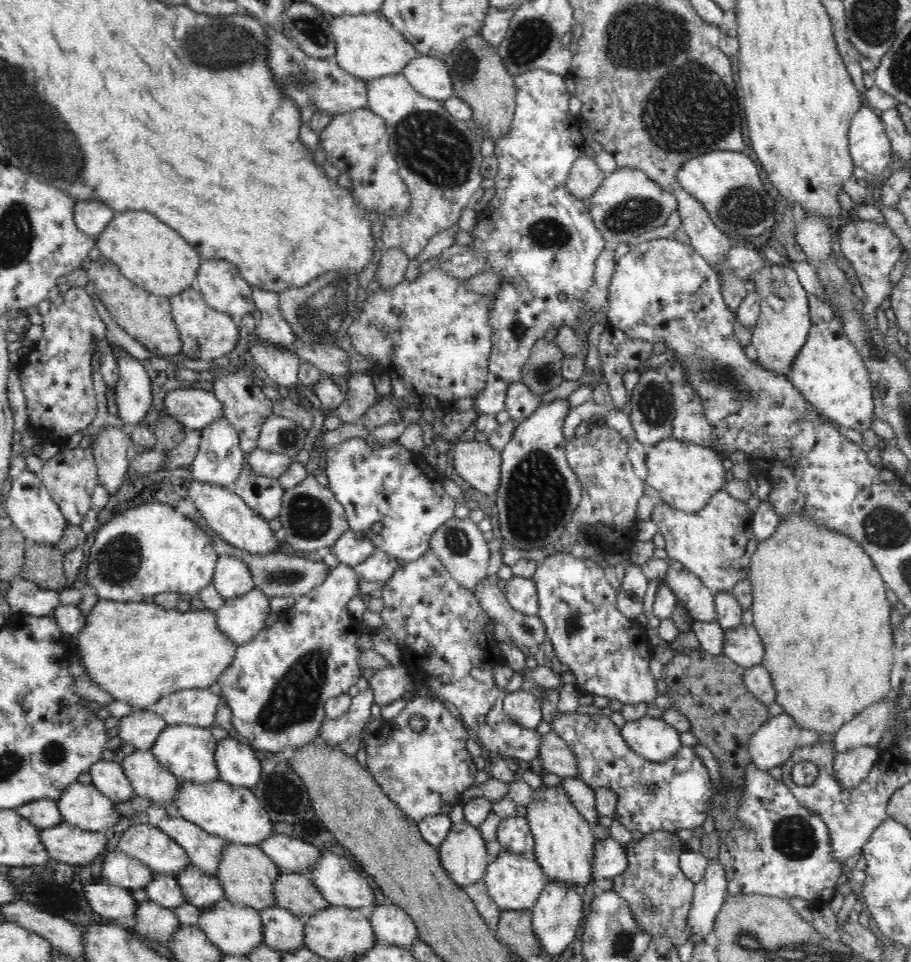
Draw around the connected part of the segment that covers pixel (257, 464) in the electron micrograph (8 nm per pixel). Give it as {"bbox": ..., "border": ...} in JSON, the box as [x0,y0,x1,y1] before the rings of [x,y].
{"bbox":[243,447,290,479],"border":[[[256,447],[245,454],[243,469],[250,469],[256,475],[278,479],[288,468],[288,462],[290,462],[288,455],[268,452]]]}

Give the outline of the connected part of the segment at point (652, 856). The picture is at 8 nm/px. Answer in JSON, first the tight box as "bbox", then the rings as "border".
{"bbox":[612,830,708,946],"border":[[[657,830],[637,841],[628,841],[626,861],[628,866],[622,874],[612,876],[612,889],[624,899],[636,919],[636,925],[650,934],[652,940],[668,937],[672,944],[679,946],[686,942],[686,914],[692,907],[692,896],[697,882],[706,874],[708,859],[700,851],[692,851],[682,844],[676,832]]]}

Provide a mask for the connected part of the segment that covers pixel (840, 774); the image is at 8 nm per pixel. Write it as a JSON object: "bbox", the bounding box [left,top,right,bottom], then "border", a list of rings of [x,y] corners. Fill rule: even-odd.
{"bbox":[833,746,875,789],"border":[[[859,746],[846,753],[836,755],[833,762],[835,778],[844,789],[855,789],[862,781],[868,778],[875,762],[875,746]]]}

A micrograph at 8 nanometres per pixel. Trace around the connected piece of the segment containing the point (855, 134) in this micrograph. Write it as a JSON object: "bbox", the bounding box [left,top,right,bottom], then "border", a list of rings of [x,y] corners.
{"bbox":[849,104,891,178],"border":[[[866,104],[859,108],[849,128],[849,150],[855,166],[880,178],[890,164],[891,141],[884,123]]]}

